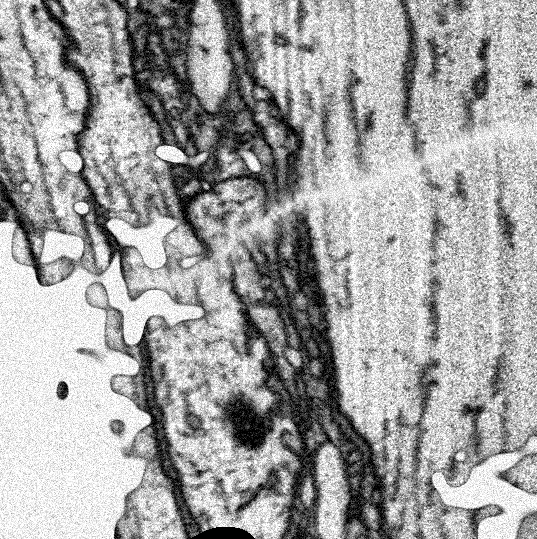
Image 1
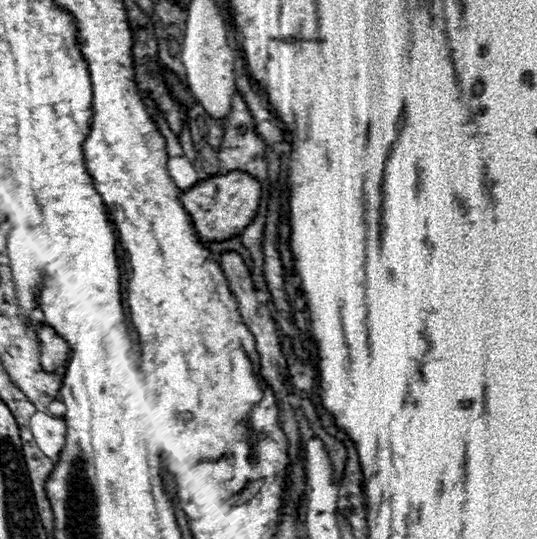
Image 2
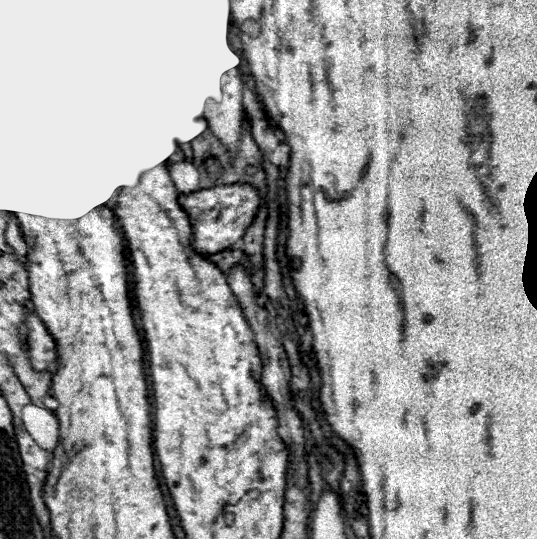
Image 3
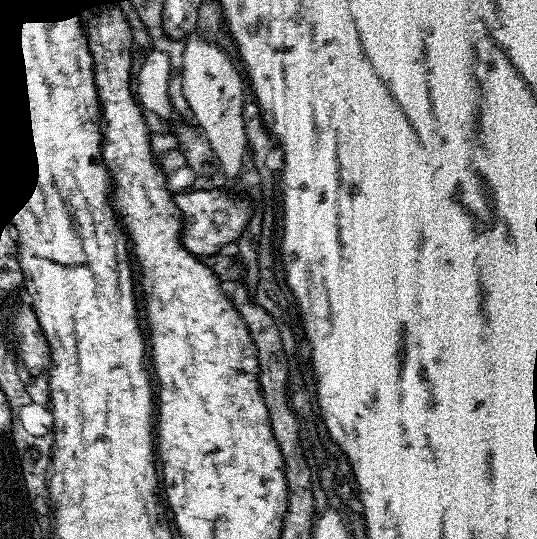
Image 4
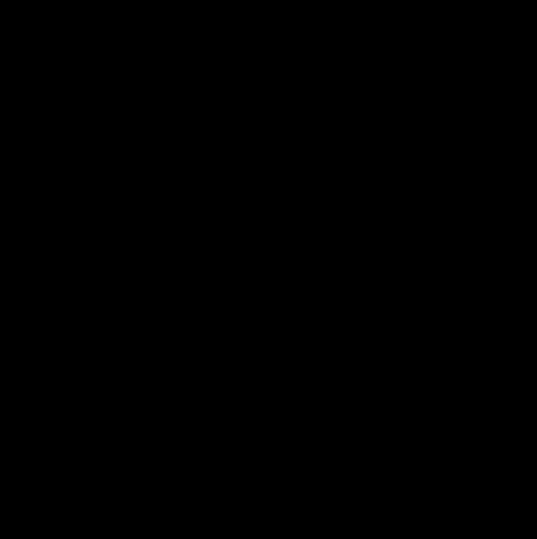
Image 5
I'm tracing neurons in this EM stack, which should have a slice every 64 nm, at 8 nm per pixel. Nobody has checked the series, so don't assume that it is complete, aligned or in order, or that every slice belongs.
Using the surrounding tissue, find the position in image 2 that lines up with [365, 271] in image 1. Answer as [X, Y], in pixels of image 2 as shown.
[355, 267]

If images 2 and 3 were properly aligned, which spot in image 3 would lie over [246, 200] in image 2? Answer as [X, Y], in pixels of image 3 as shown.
[251, 206]

